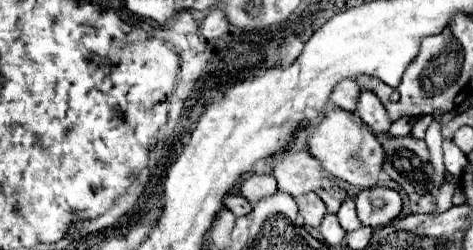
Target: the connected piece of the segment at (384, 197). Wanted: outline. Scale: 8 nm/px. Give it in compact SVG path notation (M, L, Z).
M386 186L366 188L354 198L354 202L360 222L372 228L382 228L392 224L402 212L400 194Z

